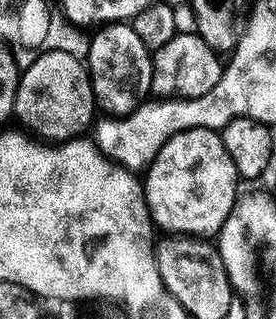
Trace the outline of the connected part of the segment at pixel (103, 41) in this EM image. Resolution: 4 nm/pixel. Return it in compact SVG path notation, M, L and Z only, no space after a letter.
M129 21L107 22L97 27L93 34L94 39L90 42L90 51L84 54L84 61L86 69L90 71L97 109L110 116L130 114L151 93L153 53L144 40L136 36Z

